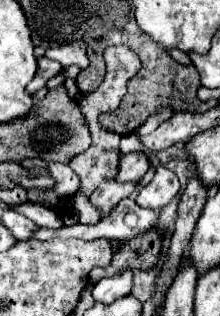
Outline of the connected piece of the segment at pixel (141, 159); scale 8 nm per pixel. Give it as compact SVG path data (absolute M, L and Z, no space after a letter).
M129 152L121 158L117 180L119 182L139 182L147 170L149 170L147 156L143 152Z

